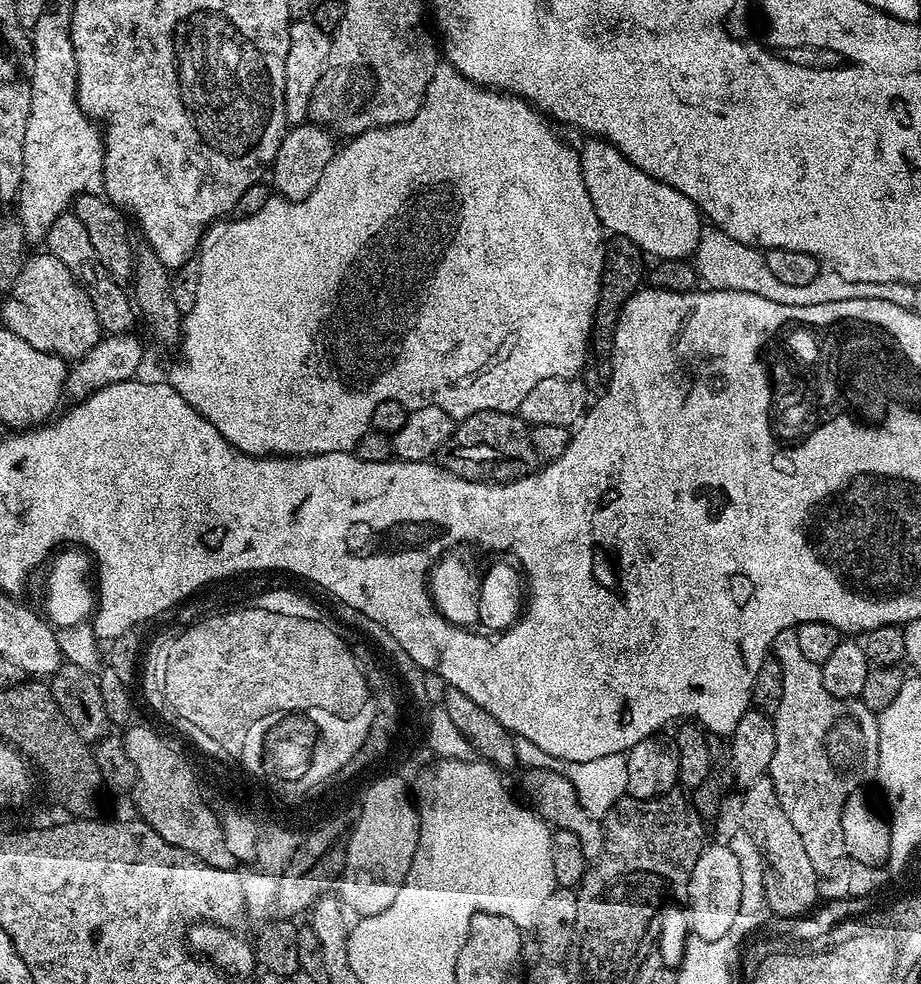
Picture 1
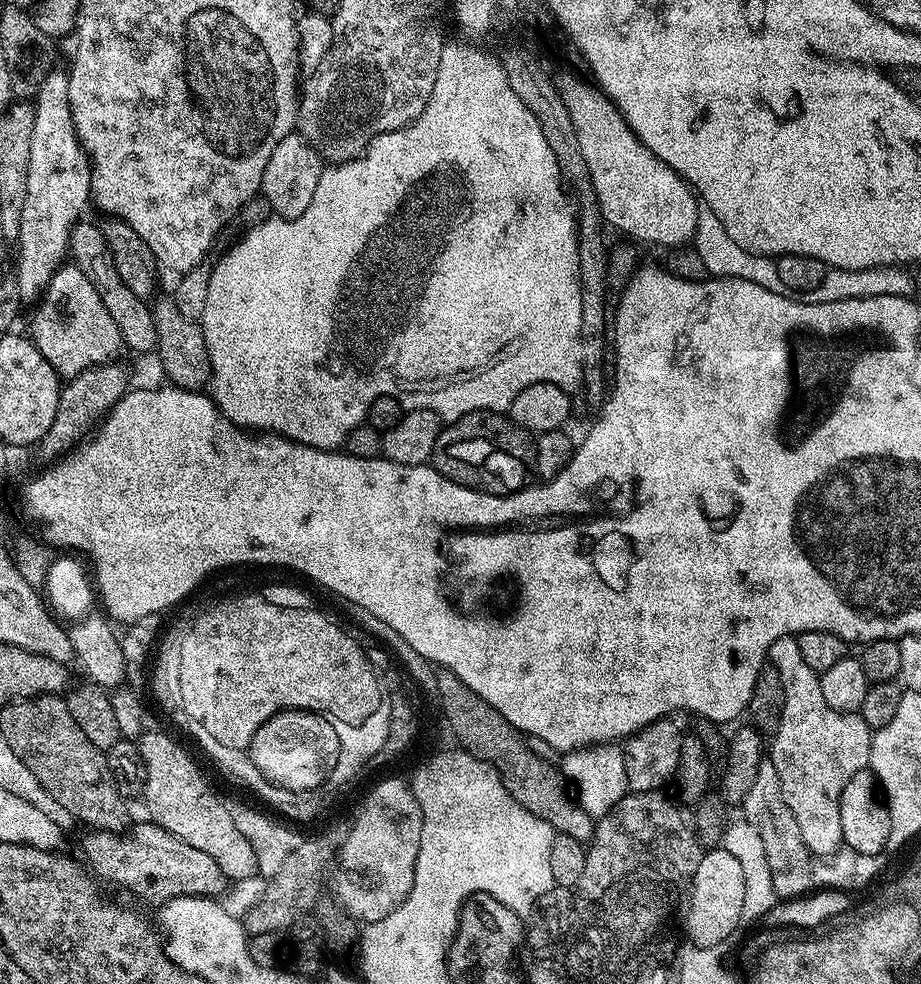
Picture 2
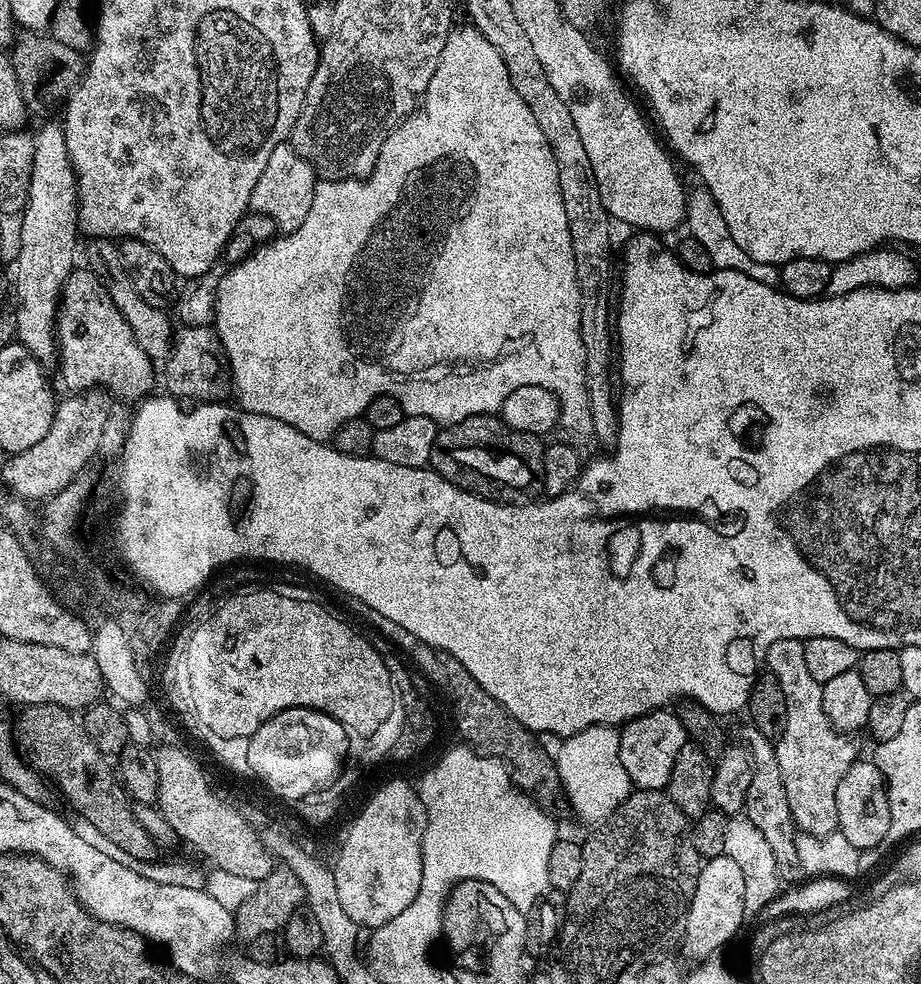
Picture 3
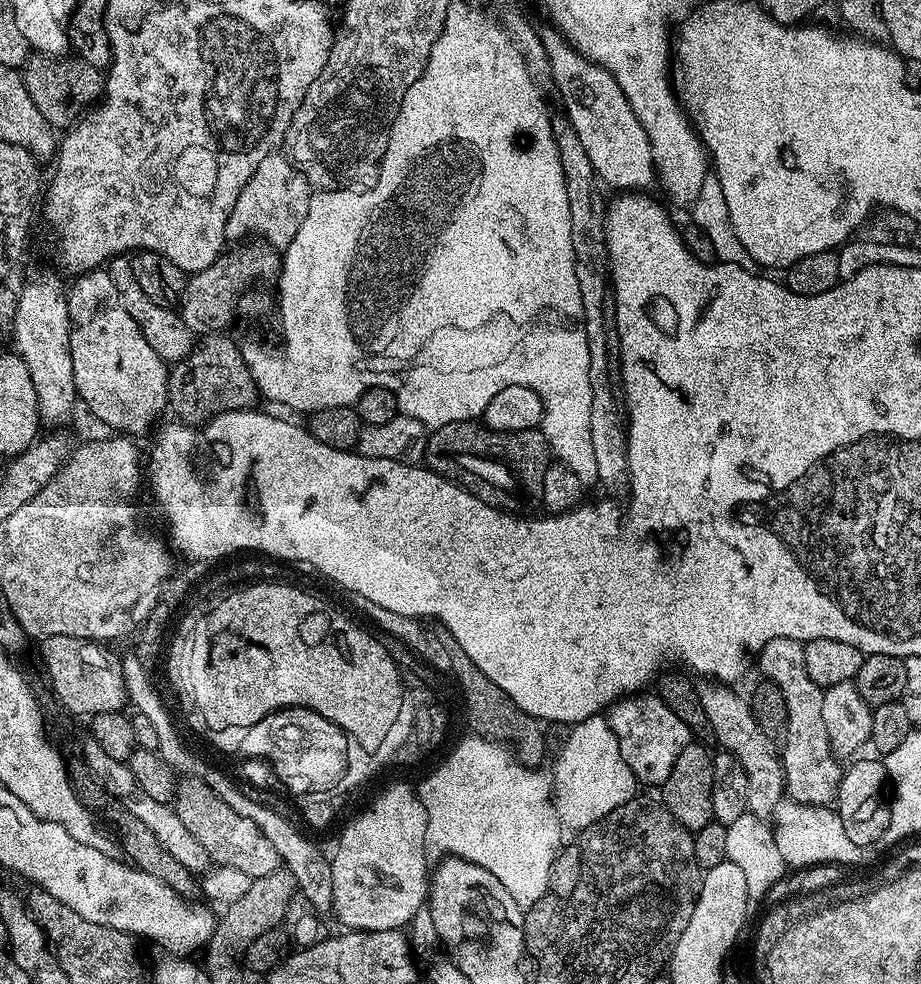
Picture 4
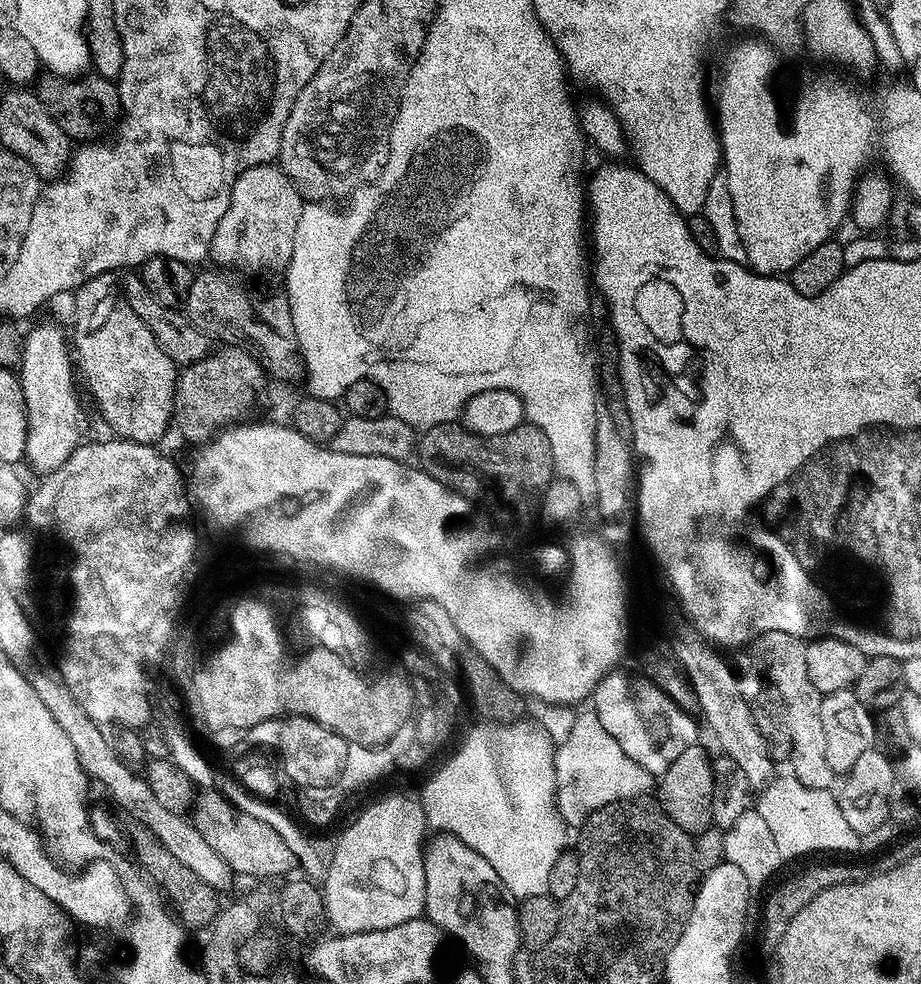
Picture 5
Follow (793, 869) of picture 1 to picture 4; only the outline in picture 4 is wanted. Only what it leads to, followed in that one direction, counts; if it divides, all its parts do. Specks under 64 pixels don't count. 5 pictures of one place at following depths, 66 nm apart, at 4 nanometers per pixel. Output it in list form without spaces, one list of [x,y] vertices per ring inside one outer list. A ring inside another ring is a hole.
[[[704,682],[698,689],[711,734],[716,735],[716,740],[720,743],[719,747],[725,752],[734,754],[734,758],[742,762],[742,770],[746,770],[748,812],[763,818],[771,817],[780,805],[780,801],[786,796],[784,762],[778,751],[777,741],[767,736],[762,726],[758,726],[758,722],[752,716],[751,703],[745,697],[743,700],[735,692],[735,687]]]

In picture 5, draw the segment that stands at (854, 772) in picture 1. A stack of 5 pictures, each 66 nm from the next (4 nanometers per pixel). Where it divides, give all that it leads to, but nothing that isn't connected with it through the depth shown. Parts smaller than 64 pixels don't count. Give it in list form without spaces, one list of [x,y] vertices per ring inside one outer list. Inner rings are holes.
[[[767,632],[754,641],[756,660],[764,671],[769,685],[782,694],[786,702],[786,735],[792,739],[792,772],[798,782],[811,788],[833,787],[834,774],[826,762],[826,737],[822,731],[822,702],[824,696],[814,690],[810,673],[806,670],[806,643],[801,637],[781,632]]]

